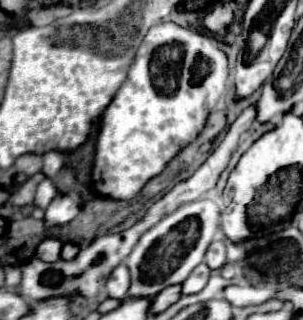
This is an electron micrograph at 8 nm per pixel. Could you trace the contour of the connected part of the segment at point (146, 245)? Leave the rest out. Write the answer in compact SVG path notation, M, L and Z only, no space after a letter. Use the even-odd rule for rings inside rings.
M212 200L182 204L178 210L174 210L174 214L162 218L156 226L142 234L130 256L124 260L132 276L128 296L156 296L166 286L182 284L188 278L188 274L204 260L204 254L212 244L218 228L220 208Z

